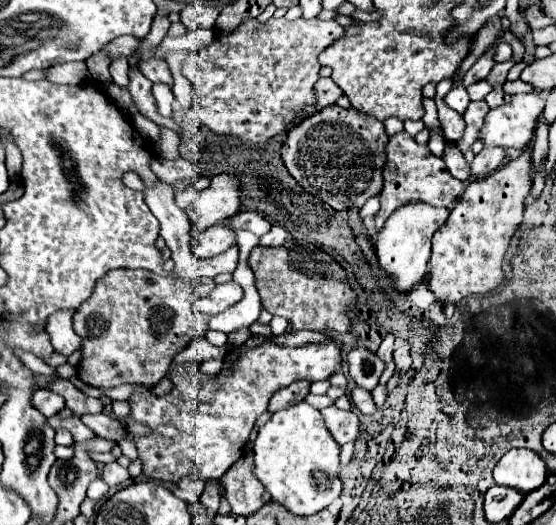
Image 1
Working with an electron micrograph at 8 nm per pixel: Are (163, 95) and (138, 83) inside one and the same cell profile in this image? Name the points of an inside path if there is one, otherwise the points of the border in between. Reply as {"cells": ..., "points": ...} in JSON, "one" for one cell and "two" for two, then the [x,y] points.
{"cells":"two","points":[[154,84],[152,86],[152,94],[156,103],[156,108],[158,114],[161,117],[164,117]]}

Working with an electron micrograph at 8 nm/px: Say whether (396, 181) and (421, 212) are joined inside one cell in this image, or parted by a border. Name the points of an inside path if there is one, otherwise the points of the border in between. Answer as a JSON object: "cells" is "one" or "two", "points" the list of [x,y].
{"cells":"two","points":[[389,216],[401,205],[417,201],[424,201],[435,207],[446,207],[449,209]]}

